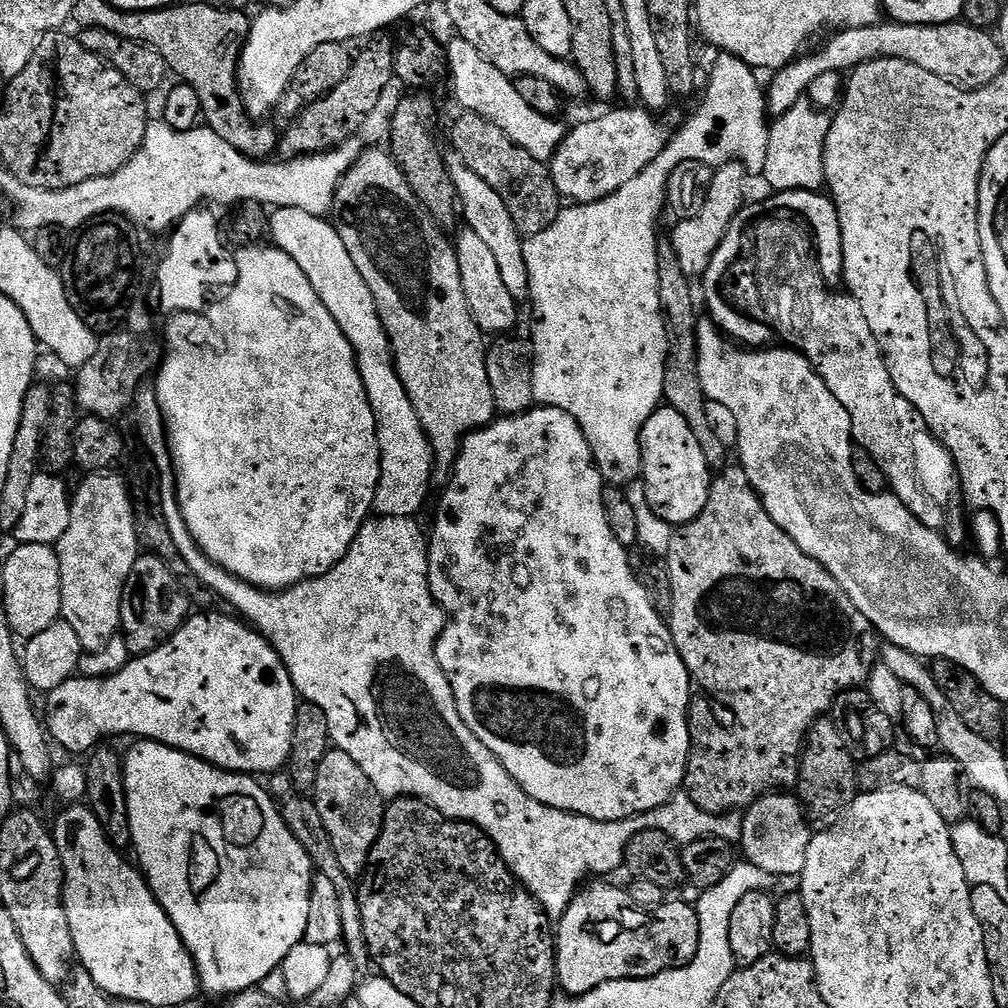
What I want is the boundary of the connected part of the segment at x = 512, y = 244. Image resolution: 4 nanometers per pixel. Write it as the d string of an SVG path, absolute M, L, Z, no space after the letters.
M454 150L445 155L444 164L450 170L450 179L454 181L454 190L458 190L463 223L470 230L474 230L474 234L479 234L484 245L494 254L506 290L510 290L510 294L517 302L527 301L530 274L526 270L525 237L521 236L519 230L515 228L506 203L502 200L502 194L498 194L498 190L494 190L494 186L490 186L490 182L478 178L478 174L474 174L474 170L470 170L470 166L466 166L466 162L462 162L462 158Z

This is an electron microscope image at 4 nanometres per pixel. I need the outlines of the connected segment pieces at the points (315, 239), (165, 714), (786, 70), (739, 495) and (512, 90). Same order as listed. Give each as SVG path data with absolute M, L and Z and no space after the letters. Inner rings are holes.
M277 208L271 213L270 219L271 243L290 254L290 258L294 258L298 266L302 266L302 274L306 274L306 278L310 278L310 286L314 286L314 294L318 294L326 310L334 314L342 334L346 334L356 355L356 365L366 386L366 398L370 398L370 406L376 415L376 433L380 447L380 481L372 507L381 516L416 516L428 496L428 483L434 477L434 457L428 447L428 437L420 429L420 423L414 414L414 406L410 406L410 398L396 373L396 366L392 362L392 347L382 326L382 318L378 318L374 294L370 294L370 286L362 282L362 274L358 274L354 258L350 258L350 250L346 250L335 224L325 217L306 214L297 208Z
M192 614L184 621L184 625L174 633L162 646L158 646L145 656L137 656L129 659L128 664L122 670L118 670L112 676L90 676L87 678L73 678L62 682L55 690L47 693L48 720L46 716L46 731L53 741L56 740L68 752L93 751L107 736L136 736L140 740L157 740L159 744L165 744L171 748L177 748L179 752L188 752L208 764L214 764L223 768L226 772L238 772L241 774L260 774L266 772L273 774L281 771L287 765L290 746L294 738L294 714L298 703L298 693L294 682L288 673L288 667L282 662L282 658L276 649L264 639L261 633L249 626L243 619L228 616L216 616L220 614Z
M881 22L870 26L841 28L828 40L825 48L817 50L813 56L801 55L775 73L772 85L767 85L766 99L769 113L773 117L785 116L798 101L805 99L810 82L818 74L827 72L851 73L853 68L878 58L898 58L930 70L951 84L959 84L969 90L981 88L998 74L1006 70L1006 57L998 46L995 35L983 28L975 28L963 22L950 24L898 24Z
M725 466L715 473L702 514L673 531L666 563L672 587L672 615L667 617L666 623L672 630L672 641L686 666L688 677L699 691L701 688L708 695L693 695L688 706L688 729L692 745L682 788L703 812L732 814L737 811L735 808L747 809L755 800L762 799L770 792L791 789L791 784L793 787L799 781L804 739L812 729L812 723L827 713L824 711L835 702L839 692L859 689L867 681L873 666L878 662L878 633L866 614L862 614L862 610L850 602L850 594L846 594L846 590L838 586L833 576L817 560L810 558L810 554L800 549L798 542L794 542L794 538L790 538L790 534L786 534L786 530L782 530L782 526L778 526L770 514L766 514L760 495L752 489L744 469L739 466Z
M459 38L447 41L446 55L448 58L448 70L452 88L456 91L456 100L463 111L473 112L482 118L486 118L502 134L506 134L526 154L530 154L535 160L551 161L552 155L560 149L560 143L564 141L566 128L559 123L559 119L543 116L534 110L534 106L526 106L526 101L518 95L515 83L502 70L495 68L470 42Z

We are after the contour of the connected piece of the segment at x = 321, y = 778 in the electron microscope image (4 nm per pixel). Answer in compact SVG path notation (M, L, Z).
M333 747L326 758L322 758L322 766L318 766L314 799L318 814L322 816L323 825L334 844L339 865L351 878L363 876L368 866L370 850L374 850L374 842L378 842L378 834L382 830L385 797L381 796L374 782L370 782L370 778L362 774L362 766L358 766L358 762L350 758L350 754Z

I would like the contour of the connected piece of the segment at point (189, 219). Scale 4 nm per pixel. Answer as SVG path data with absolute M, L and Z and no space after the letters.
M201 206L186 215L176 224L169 235L170 242L158 268L158 294L163 308L168 314L177 312L200 312L207 307L208 294L214 290L222 292L233 287L238 278L238 270L233 253L224 246L218 230L218 220L209 207Z

